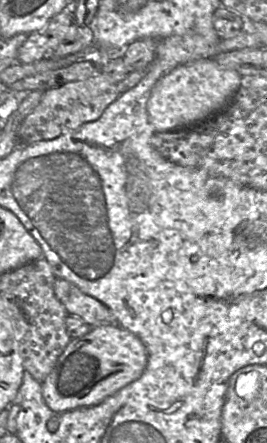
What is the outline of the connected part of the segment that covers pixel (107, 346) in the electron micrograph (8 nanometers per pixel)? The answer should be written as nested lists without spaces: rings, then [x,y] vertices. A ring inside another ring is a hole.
[[[118,324],[94,326],[84,336],[71,339],[54,368],[41,383],[47,406],[57,414],[98,405],[137,380],[148,361],[147,349],[133,332]]]

